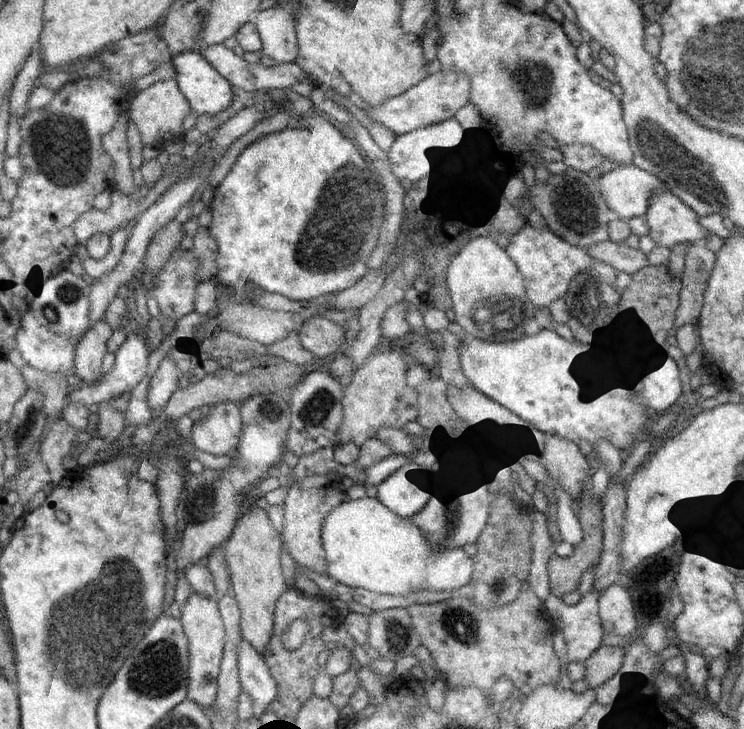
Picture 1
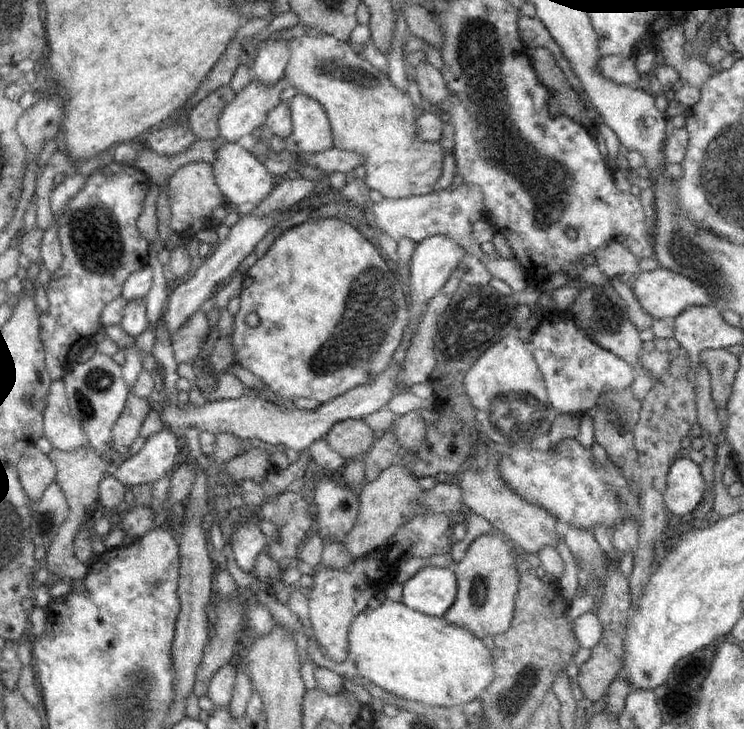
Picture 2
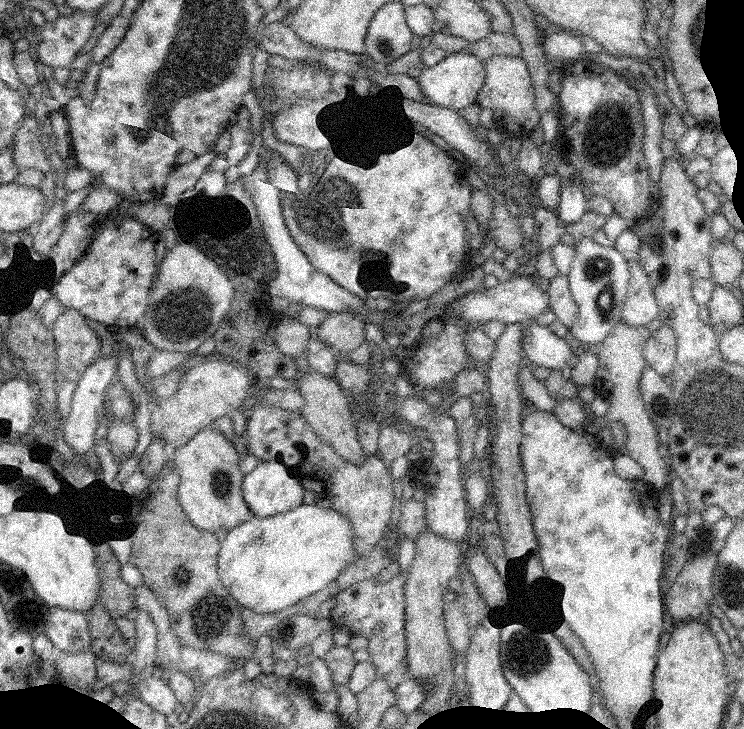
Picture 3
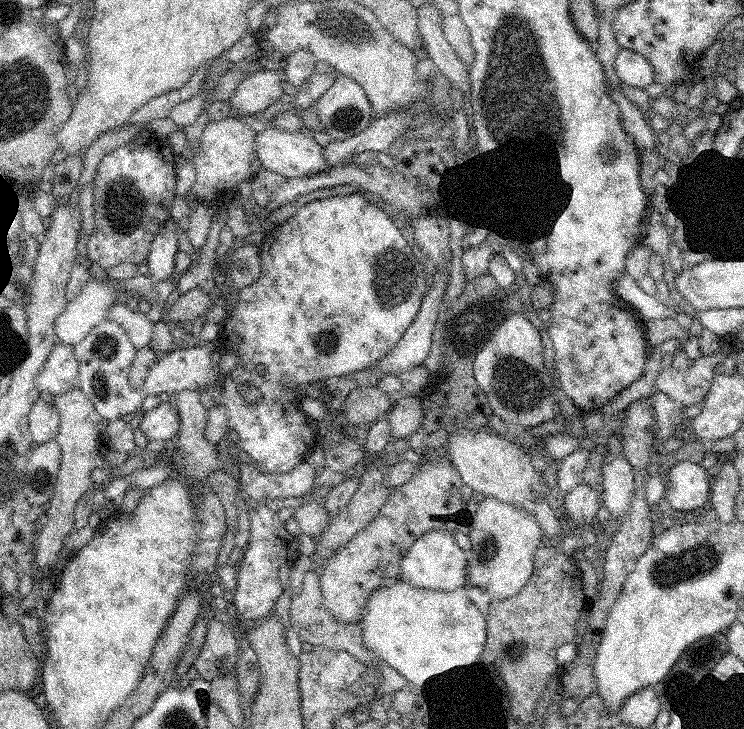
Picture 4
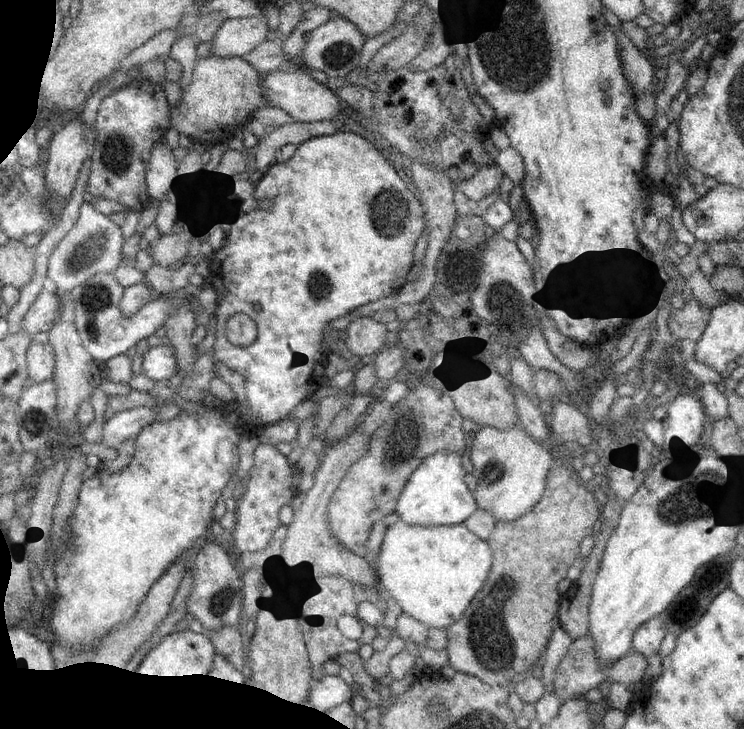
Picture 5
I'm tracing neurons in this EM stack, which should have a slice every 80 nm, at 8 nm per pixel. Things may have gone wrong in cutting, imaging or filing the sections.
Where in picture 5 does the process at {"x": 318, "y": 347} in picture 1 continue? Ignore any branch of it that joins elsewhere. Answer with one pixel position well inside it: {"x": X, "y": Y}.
{"x": 365, "y": 337}

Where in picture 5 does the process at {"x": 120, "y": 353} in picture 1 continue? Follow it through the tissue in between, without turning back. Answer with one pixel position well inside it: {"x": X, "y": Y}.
{"x": 159, "y": 364}

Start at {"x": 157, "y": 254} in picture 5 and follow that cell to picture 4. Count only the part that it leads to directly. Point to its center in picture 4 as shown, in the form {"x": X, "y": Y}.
{"x": 195, "y": 305}

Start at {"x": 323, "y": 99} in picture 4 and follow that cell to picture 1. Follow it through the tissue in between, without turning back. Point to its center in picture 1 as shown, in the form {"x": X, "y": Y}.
{"x": 277, "y": 26}

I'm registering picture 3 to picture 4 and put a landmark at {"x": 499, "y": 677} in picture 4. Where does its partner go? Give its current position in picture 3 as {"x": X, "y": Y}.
{"x": 204, "y": 601}

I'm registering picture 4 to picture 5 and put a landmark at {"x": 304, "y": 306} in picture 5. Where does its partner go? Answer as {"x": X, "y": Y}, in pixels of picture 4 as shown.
{"x": 307, "y": 370}

